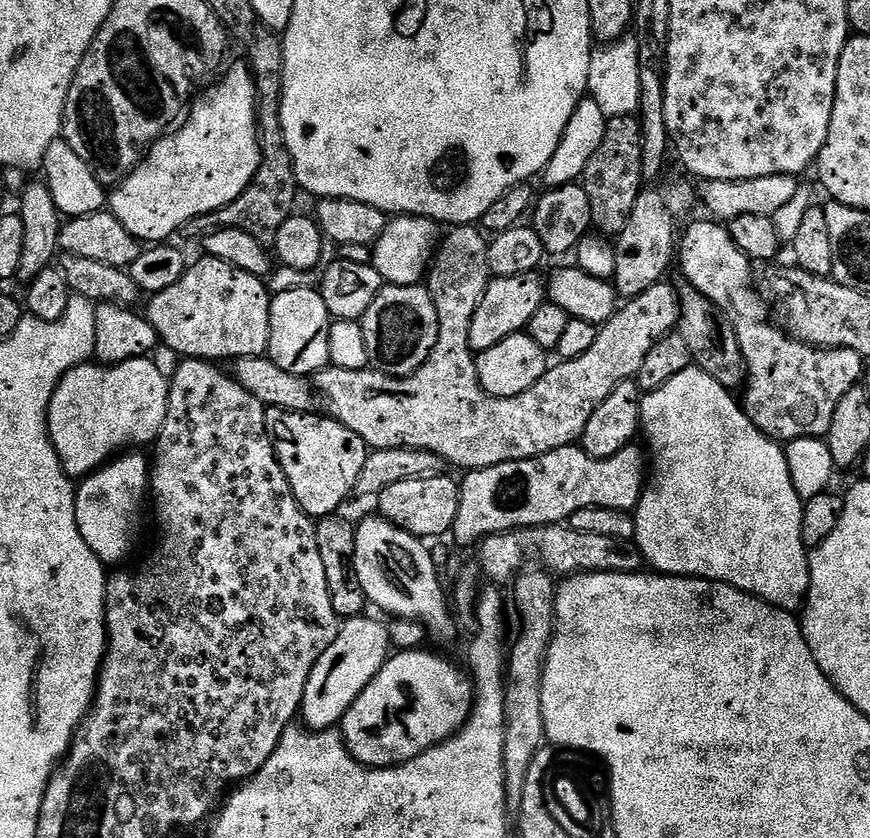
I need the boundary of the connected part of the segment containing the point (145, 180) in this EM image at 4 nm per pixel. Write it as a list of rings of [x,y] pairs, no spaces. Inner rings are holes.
[[[239,63],[240,64],[234,65],[232,69],[229,67],[227,71],[219,77],[218,82],[213,83],[203,94],[197,95],[194,103],[191,105],[190,111],[187,113],[187,116],[189,115],[188,121],[186,121],[186,116],[183,123],[179,125],[179,127],[181,126],[180,129],[177,127],[175,130],[169,131],[167,134],[161,136],[160,139],[149,148],[148,153],[144,155],[144,159],[141,160],[140,165],[138,165],[138,167],[120,184],[115,185],[115,187],[111,189],[106,204],[112,216],[118,218],[118,222],[130,232],[132,237],[143,242],[145,245],[159,246],[165,242],[171,241],[173,239],[171,236],[174,235],[175,232],[177,235],[177,233],[186,226],[186,222],[196,220],[199,216],[208,216],[211,212],[217,212],[219,208],[225,208],[226,205],[230,202],[234,202],[243,194],[246,190],[246,186],[250,186],[250,182],[256,176],[256,171],[260,165],[260,134],[256,123],[256,87],[254,86],[252,72],[249,70],[247,63]]]

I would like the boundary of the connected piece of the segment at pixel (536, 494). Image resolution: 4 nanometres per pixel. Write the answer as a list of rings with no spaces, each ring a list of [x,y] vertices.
[[[579,446],[550,450],[529,460],[508,460],[498,466],[478,468],[459,481],[458,518],[454,518],[451,539],[460,544],[479,545],[487,536],[514,532],[518,528],[543,528],[545,524],[566,522],[578,510],[609,508],[619,512],[632,512],[638,506],[646,483],[646,452],[643,447],[629,446],[618,450],[614,458],[595,460]]]

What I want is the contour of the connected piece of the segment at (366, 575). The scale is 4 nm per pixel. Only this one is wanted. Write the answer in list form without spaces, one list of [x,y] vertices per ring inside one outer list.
[[[373,514],[364,521],[356,524],[356,541],[354,542],[354,566],[358,574],[358,582],[362,582],[362,590],[366,594],[371,607],[381,608],[389,612],[389,617],[398,620],[415,620],[429,637],[436,640],[448,640],[455,630],[456,624],[452,621],[453,609],[450,607],[450,596],[440,585],[441,573],[434,566],[429,545],[423,539],[411,536],[406,530],[394,526],[383,516]]]

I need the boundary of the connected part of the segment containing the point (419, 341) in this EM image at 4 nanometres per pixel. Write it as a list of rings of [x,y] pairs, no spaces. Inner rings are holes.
[[[389,284],[381,288],[370,310],[366,310],[362,334],[366,334],[366,354],[369,365],[375,371],[384,376],[414,374],[428,361],[440,337],[438,310],[434,310],[434,302],[427,287],[420,284]]]

